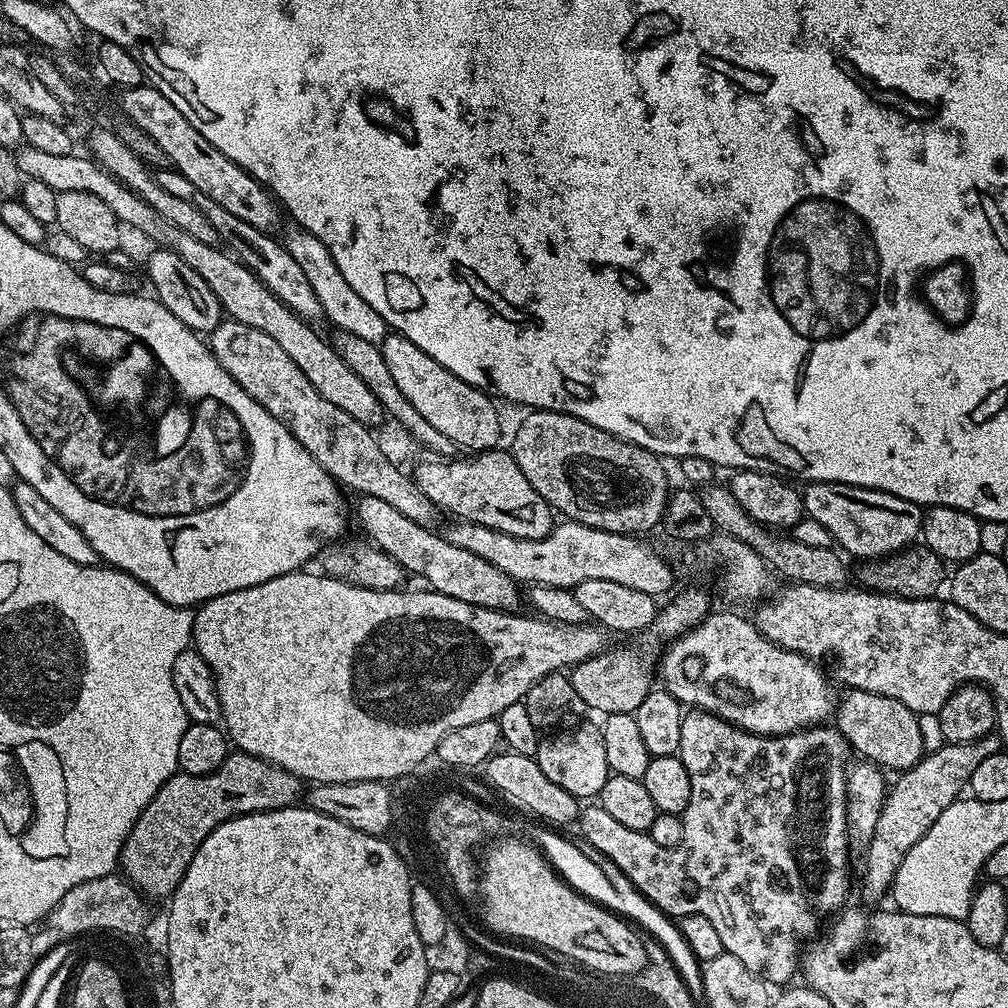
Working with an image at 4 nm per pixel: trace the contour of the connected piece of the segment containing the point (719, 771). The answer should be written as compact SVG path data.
M688 710L685 711L682 722L682 742L678 755L682 766L686 766L686 774L690 774L690 802L682 817L682 842L678 842L678 846L673 848L658 846L658 842L654 842L654 838L650 838L647 832L630 830L622 826L615 818L610 818L610 814L606 814L606 810L602 810L596 802L589 803L592 804L589 808L587 805L580 809L578 825L580 824L580 832L584 835L583 843L594 846L606 858L610 858L610 862L614 862L614 866L618 866L618 870L626 874L626 878L636 887L637 891L669 917L679 918L690 914L702 914L702 918L710 918L710 922L714 922L714 930L718 930L718 935L722 937L725 952L734 954L734 958L738 958L738 962L742 962L746 970L750 970L769 985L787 985L791 981L788 979L795 972L797 975L798 965L802 960L800 943L808 939L811 941L821 931L825 921L833 914L839 913L846 904L844 899L848 896L848 840L850 841L848 831L848 769L850 767L848 756L850 757L850 749L848 742L842 733L832 726L799 728L798 731L788 732L784 736L759 736L753 732L747 732L745 728L734 726L709 712Z

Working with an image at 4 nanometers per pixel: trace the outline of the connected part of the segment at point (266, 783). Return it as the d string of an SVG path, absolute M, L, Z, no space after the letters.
M239 750L229 751L228 757L218 766L216 772L195 776L177 771L164 785L154 794L154 798L142 810L138 822L130 830L126 842L120 851L119 871L127 878L136 880L140 888L146 888L148 892L163 893L169 888L176 888L178 882L186 874L198 846L218 827L222 822L233 820L239 816L245 816L251 812L273 812L279 808L290 808L301 799L302 781L293 772L285 772L276 764L266 762L257 756L251 756Z

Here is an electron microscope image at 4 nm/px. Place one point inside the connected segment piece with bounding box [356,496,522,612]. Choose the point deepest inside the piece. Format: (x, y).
(447, 569)

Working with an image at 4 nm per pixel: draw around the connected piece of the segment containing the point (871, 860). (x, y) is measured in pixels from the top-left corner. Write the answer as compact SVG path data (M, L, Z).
M992 733L974 742L943 743L942 747L925 753L923 759L901 773L896 782L889 787L885 795L882 810L879 812L874 834L866 842L868 853L864 856L864 896L868 900L880 900L889 895L896 881L898 866L902 858L930 830L943 810L959 799L967 787L968 780L975 767L1002 750L999 735Z

